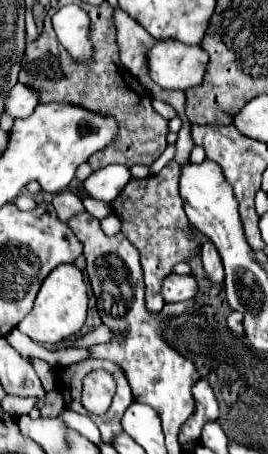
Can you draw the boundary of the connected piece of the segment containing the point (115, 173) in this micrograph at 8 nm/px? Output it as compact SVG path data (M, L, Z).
M106 166L104 170L96 170L86 182L84 188L92 198L114 202L124 190L124 186L130 182L132 174L126 166Z

